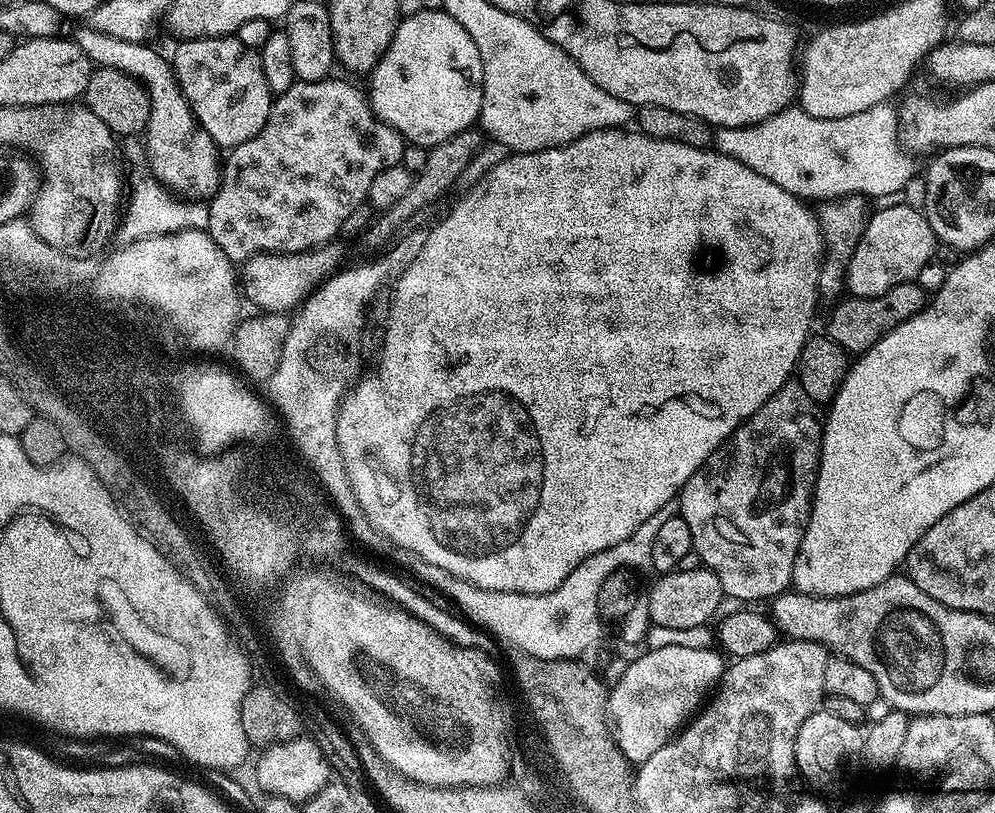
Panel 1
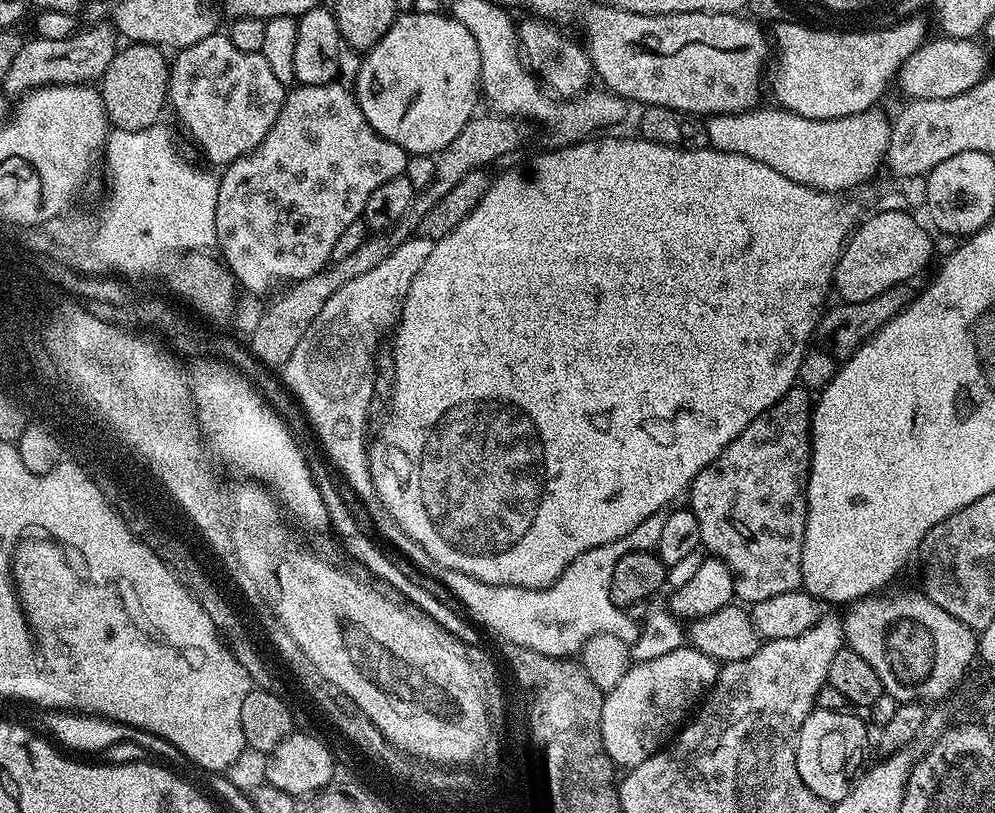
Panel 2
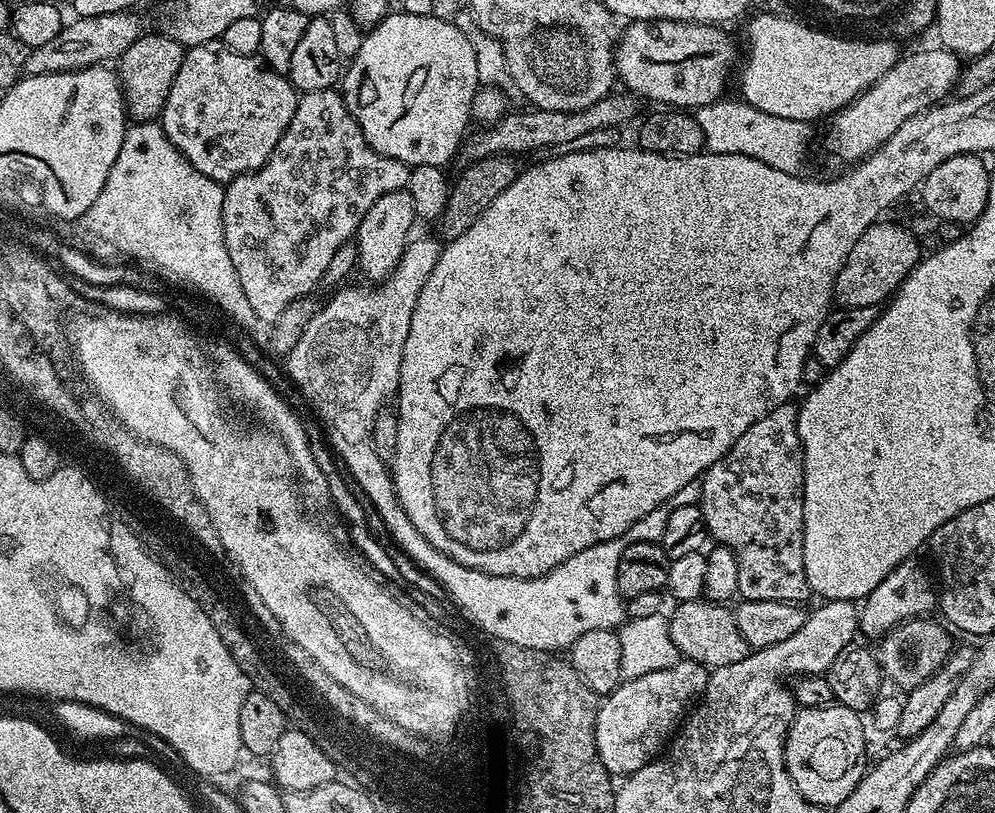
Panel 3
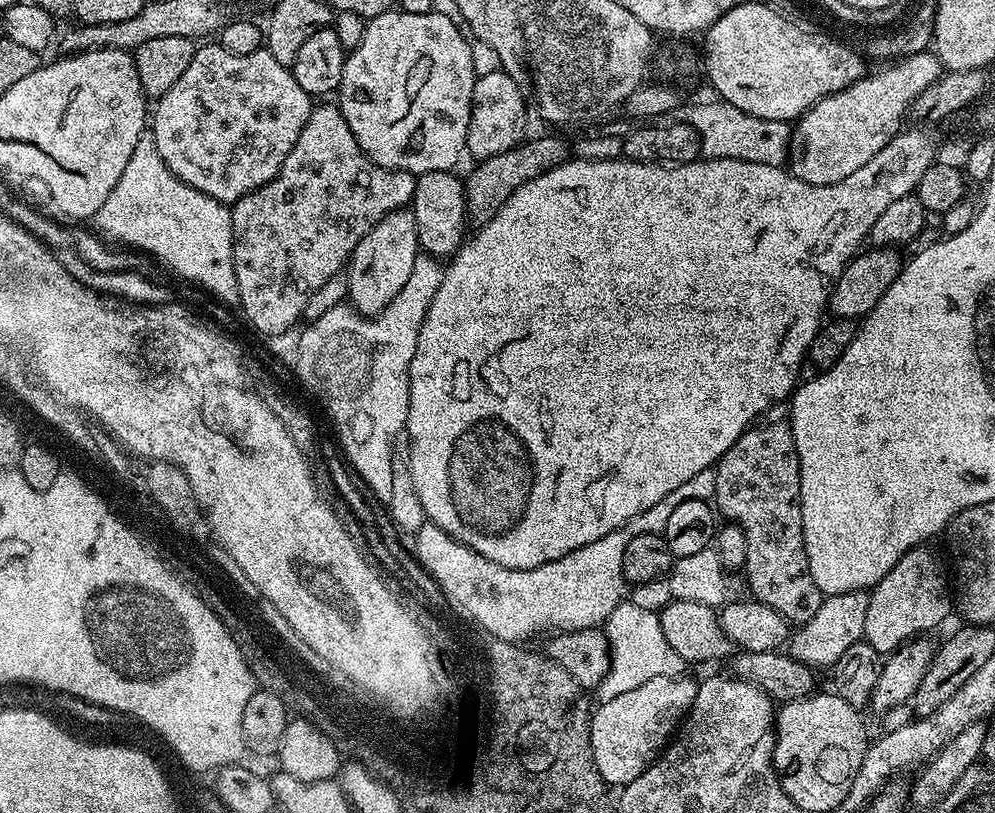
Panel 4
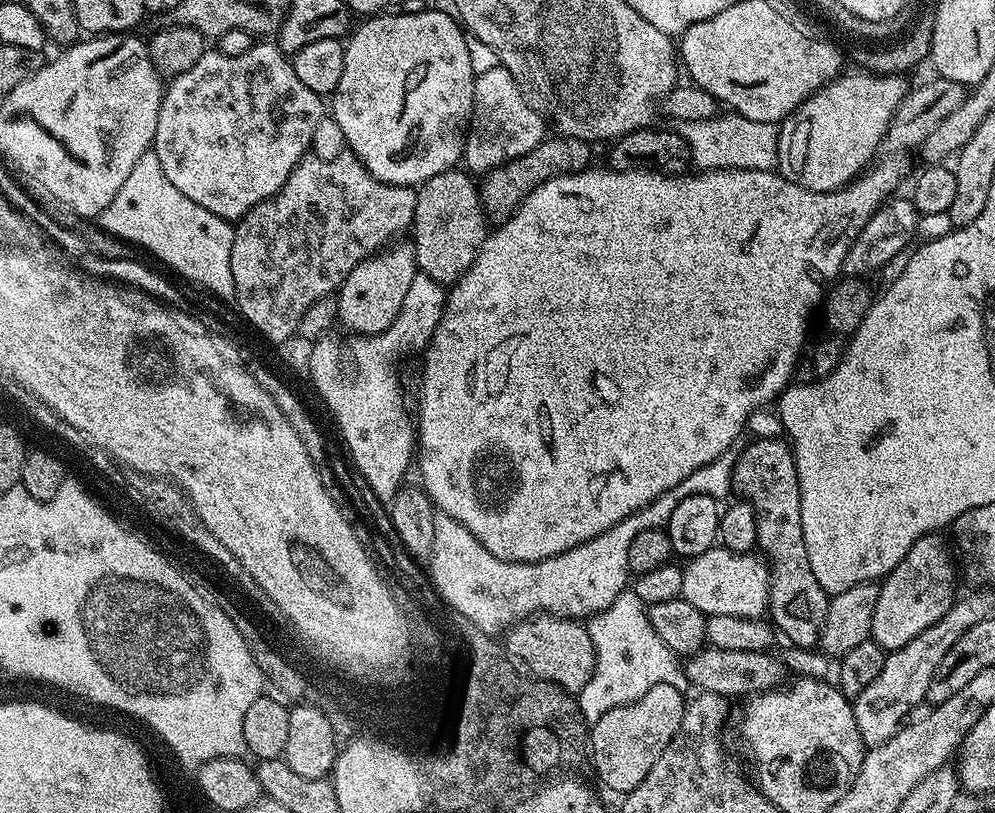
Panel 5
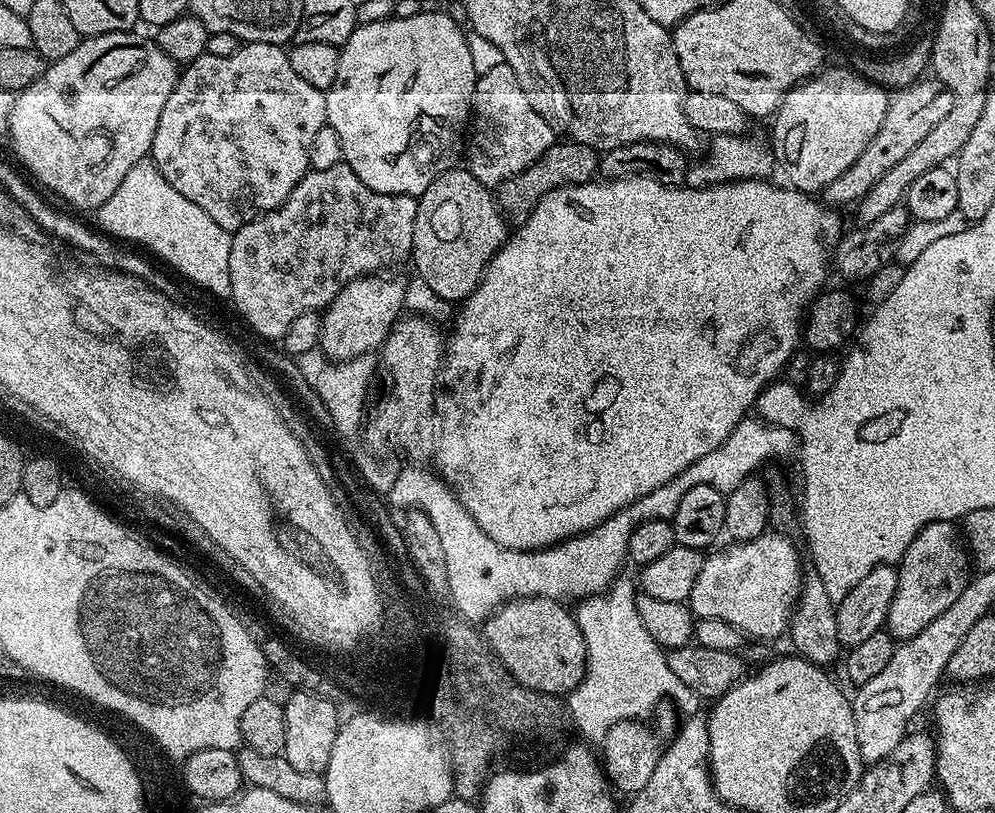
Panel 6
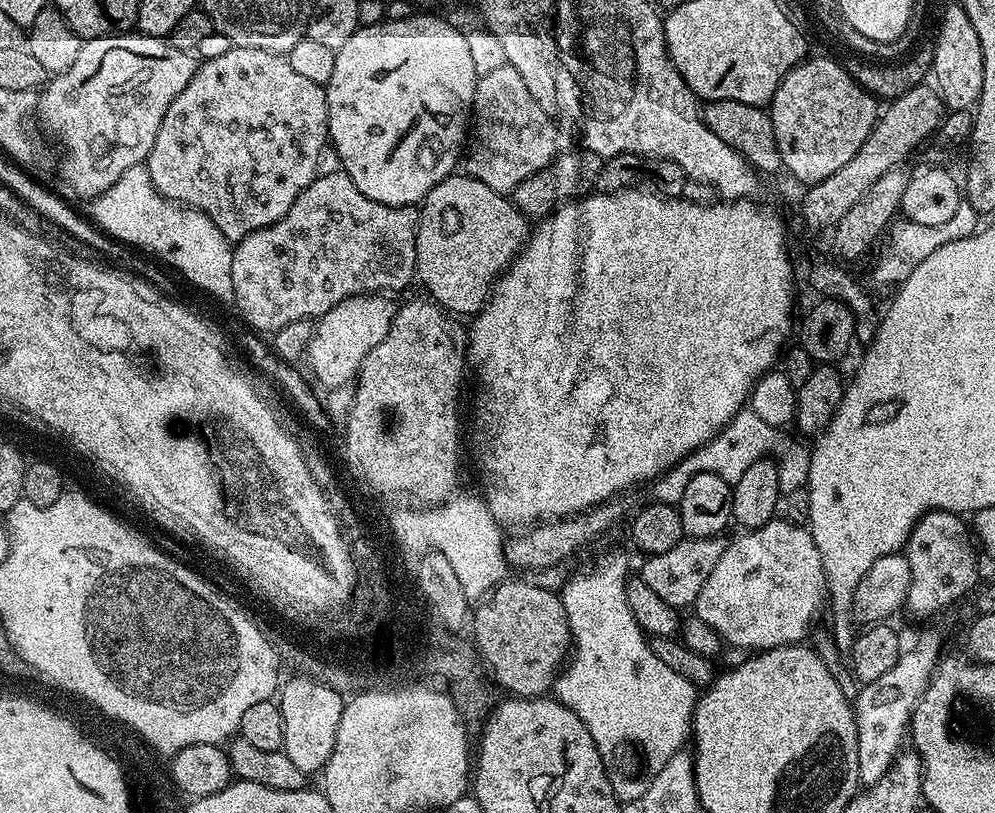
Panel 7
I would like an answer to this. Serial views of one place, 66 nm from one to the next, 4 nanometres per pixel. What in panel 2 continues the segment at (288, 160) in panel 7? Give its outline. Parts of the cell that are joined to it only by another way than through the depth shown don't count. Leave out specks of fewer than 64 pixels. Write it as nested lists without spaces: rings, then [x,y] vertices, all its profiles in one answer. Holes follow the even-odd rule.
[[[220,30],[202,38],[202,42],[194,42],[194,46],[179,49],[175,56],[168,74],[170,112],[180,119],[181,126],[200,147],[201,154],[212,164],[227,166],[254,151],[262,138],[270,134],[270,126],[274,126],[286,95],[286,85],[274,78],[266,58],[262,58],[260,52],[238,50],[238,46],[234,46],[234,42],[230,42],[227,34]]]

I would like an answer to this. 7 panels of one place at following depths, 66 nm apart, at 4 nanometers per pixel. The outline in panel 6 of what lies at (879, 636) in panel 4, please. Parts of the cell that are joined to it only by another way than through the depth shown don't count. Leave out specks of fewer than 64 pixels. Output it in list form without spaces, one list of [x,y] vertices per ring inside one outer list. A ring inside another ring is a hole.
[[[947,520],[928,523],[910,542],[897,565],[898,587],[885,620],[888,634],[903,642],[936,621],[938,615],[961,596],[970,578],[968,564],[968,554],[957,527]]]

